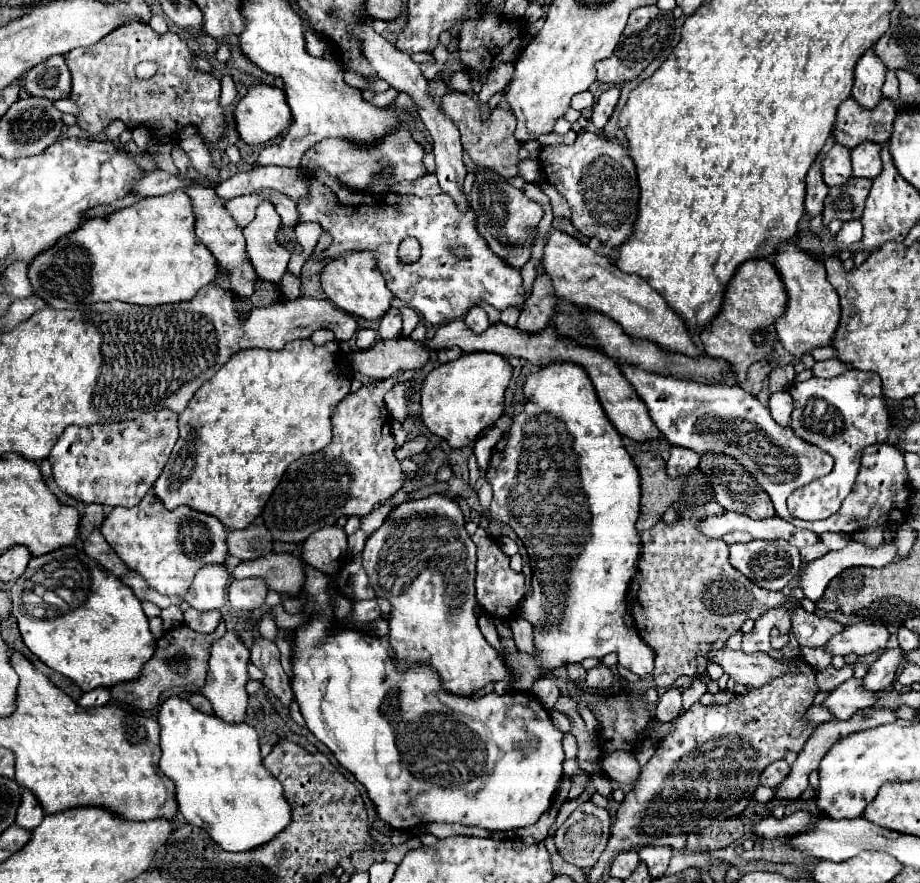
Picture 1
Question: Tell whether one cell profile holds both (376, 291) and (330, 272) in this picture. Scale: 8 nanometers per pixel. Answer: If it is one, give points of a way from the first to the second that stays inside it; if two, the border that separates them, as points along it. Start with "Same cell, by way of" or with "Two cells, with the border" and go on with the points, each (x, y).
Same cell, by way of (355, 277)

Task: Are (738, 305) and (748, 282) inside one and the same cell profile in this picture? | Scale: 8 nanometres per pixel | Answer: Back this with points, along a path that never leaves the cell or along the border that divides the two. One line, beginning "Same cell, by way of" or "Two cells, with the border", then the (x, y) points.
Same cell, by way of (740, 292)

